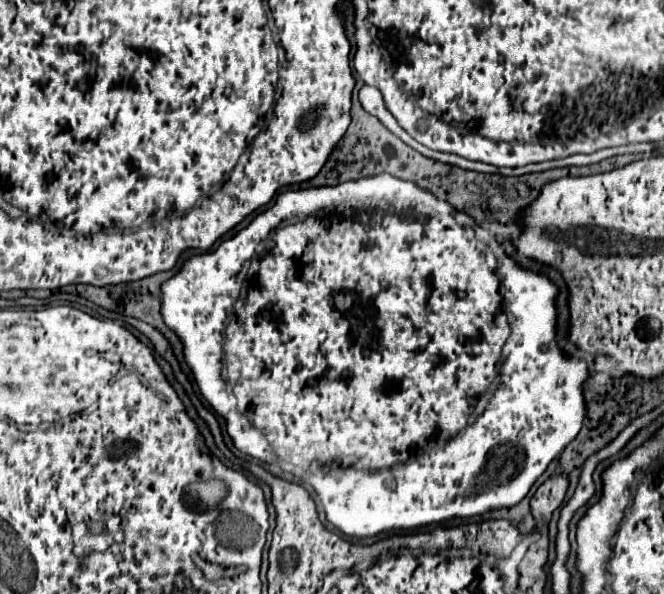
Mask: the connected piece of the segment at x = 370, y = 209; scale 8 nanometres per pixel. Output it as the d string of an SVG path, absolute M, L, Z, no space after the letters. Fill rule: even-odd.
M375 175L373 179L347 181L335 187L281 193L275 205L257 215L249 227L223 241L215 251L193 255L183 265L183 269L163 285L161 315L163 321L181 337L185 347L185 361L191 367L203 397L219 415L225 417L227 431L235 447L259 461L277 461L279 465L295 467L295 477L313 485L327 519L337 529L351 537L373 537L383 531L415 529L453 517L475 517L491 509L513 507L527 495L547 465L559 457L565 445L575 439L587 413L581 385L589 371L585 361L565 357L555 343L555 297L557 287L545 275L531 273L515 265L491 234L476 225L467 214L456 212L446 201L438 200L432 193L415 187L415 183L407 183L393 175ZM231 323L233 351L225 351L225 329ZM493 383L497 383L497 387L491 393L483 415L477 415L475 421L469 423L479 397L487 393L489 385ZM501 441L511 443L523 451L523 467L519 467L519 471L511 475L507 483L489 483L483 491L473 493L473 483L469 483L473 481L473 473L483 471L487 453L501 445Z

